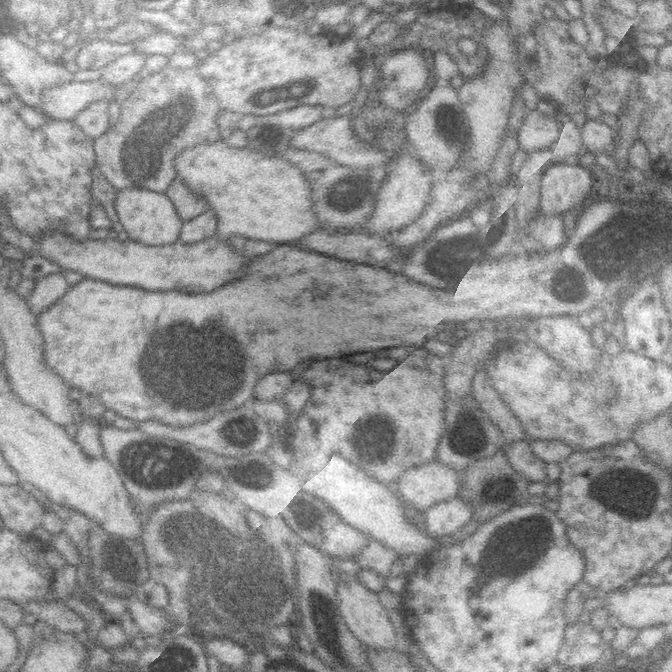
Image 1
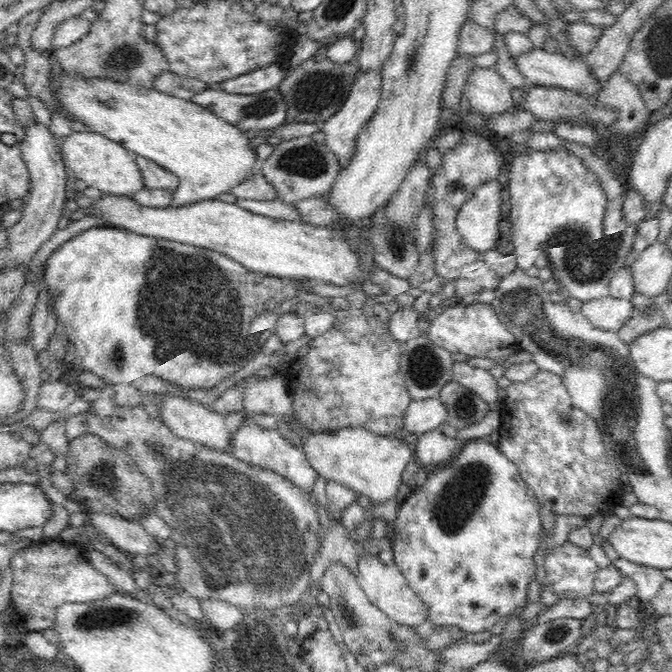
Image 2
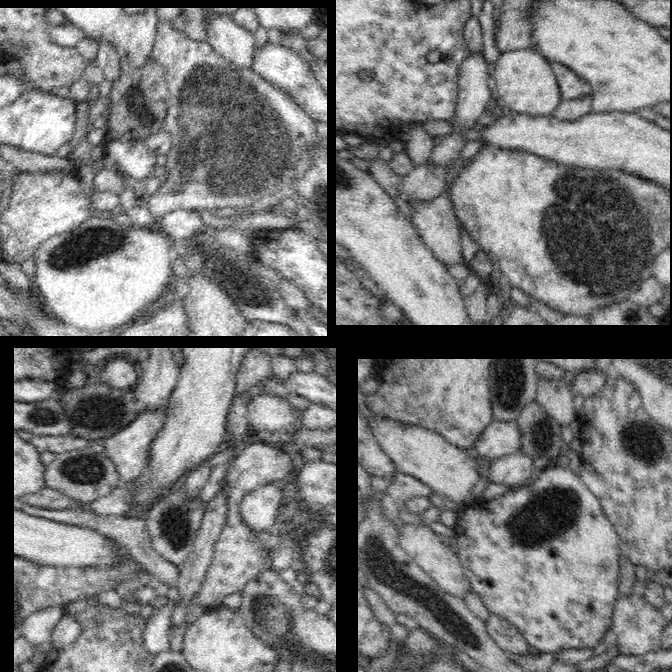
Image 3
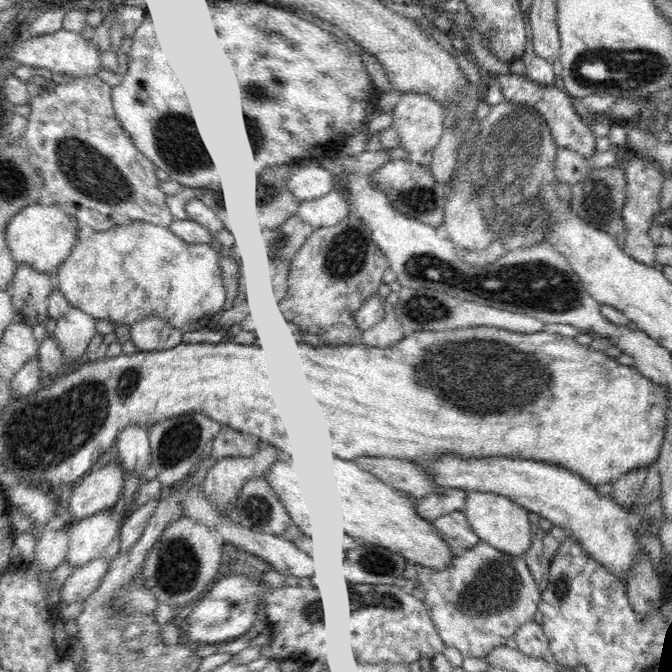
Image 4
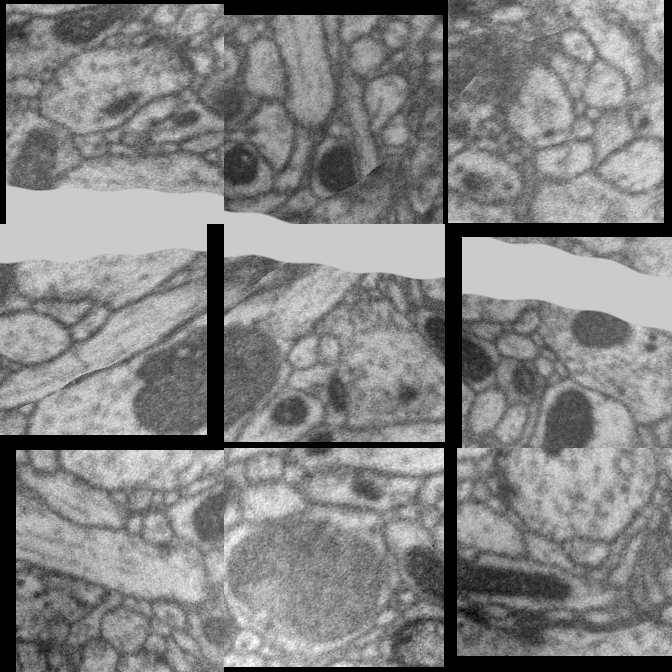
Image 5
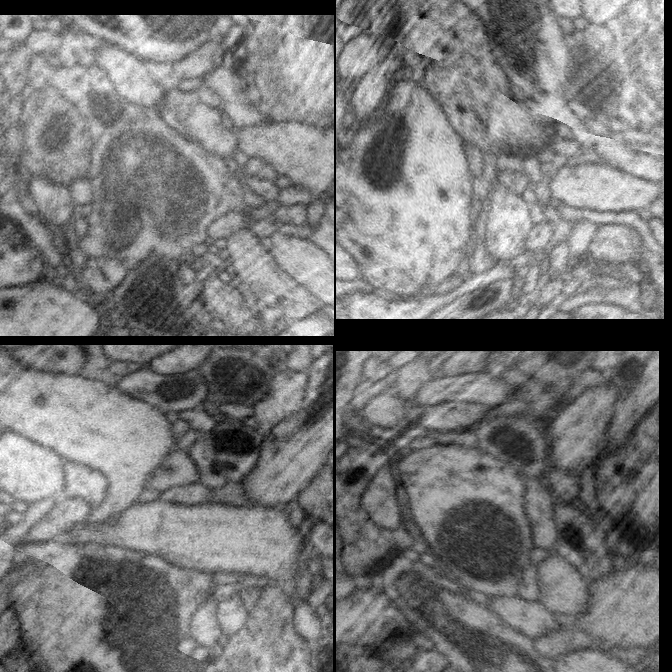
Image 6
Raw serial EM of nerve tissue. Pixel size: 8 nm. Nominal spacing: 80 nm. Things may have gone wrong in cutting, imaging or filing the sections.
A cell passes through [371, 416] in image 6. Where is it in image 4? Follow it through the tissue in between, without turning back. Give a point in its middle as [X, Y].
[88, 538]

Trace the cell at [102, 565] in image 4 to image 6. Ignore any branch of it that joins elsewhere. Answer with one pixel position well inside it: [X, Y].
[470, 387]

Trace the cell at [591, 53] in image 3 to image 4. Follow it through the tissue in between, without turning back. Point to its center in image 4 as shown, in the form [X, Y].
[373, 512]

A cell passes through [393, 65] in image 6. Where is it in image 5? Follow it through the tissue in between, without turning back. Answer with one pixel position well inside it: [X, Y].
[510, 431]

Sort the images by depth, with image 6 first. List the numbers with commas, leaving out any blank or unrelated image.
6, 2, 3, 5, 1, 4

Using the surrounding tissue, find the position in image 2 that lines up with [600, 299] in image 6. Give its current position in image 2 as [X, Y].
[662, 662]

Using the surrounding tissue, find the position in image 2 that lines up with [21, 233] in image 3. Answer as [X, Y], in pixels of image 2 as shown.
[43, 606]

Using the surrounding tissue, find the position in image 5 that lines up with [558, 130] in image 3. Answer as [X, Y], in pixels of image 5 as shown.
[77, 357]

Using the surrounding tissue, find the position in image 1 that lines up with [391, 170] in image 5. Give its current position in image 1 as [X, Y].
[492, 275]

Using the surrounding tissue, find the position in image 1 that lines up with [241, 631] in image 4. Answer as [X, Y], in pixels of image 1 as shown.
[391, 59]

